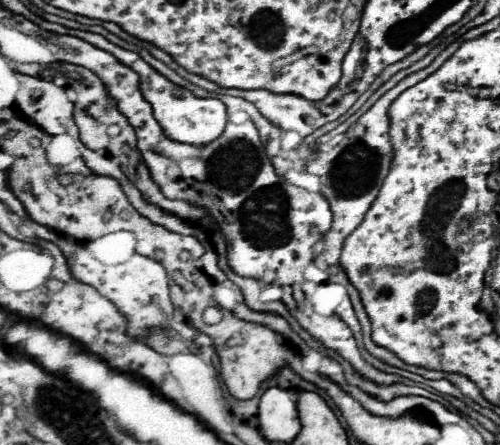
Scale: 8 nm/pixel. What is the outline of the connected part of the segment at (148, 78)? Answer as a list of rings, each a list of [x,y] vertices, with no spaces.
[[[37,18],[35,22],[41,28],[57,30],[57,34],[77,34],[77,38],[85,38],[87,42],[93,42],[93,46],[101,46],[101,50],[109,50],[111,54],[117,54],[117,60],[121,60],[121,62],[125,62],[125,66],[137,70],[137,74],[141,74],[141,90],[145,90],[145,98],[149,98],[149,102],[153,102],[153,112],[157,114],[157,120],[161,122],[161,126],[165,126],[165,134],[169,134],[169,138],[173,138],[177,142],[201,146],[201,144],[213,142],[225,130],[227,110],[225,110],[225,104],[219,98],[197,98],[187,88],[181,88],[181,86],[173,84],[163,74],[159,74],[155,68],[151,68],[137,52],[119,48],[119,46],[115,46],[113,42],[105,40],[99,34],[83,32],[83,30],[71,30],[71,28],[65,28],[61,24],[51,24],[47,20],[41,20],[41,18]]]

